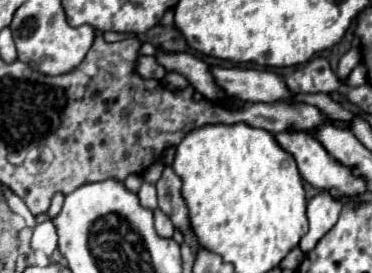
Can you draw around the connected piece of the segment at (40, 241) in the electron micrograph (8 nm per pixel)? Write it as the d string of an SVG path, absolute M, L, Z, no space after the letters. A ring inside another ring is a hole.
M45 220L35 226L33 238L31 238L31 248L41 250L45 256L53 254L53 250L57 248L57 232L55 232L51 220Z

